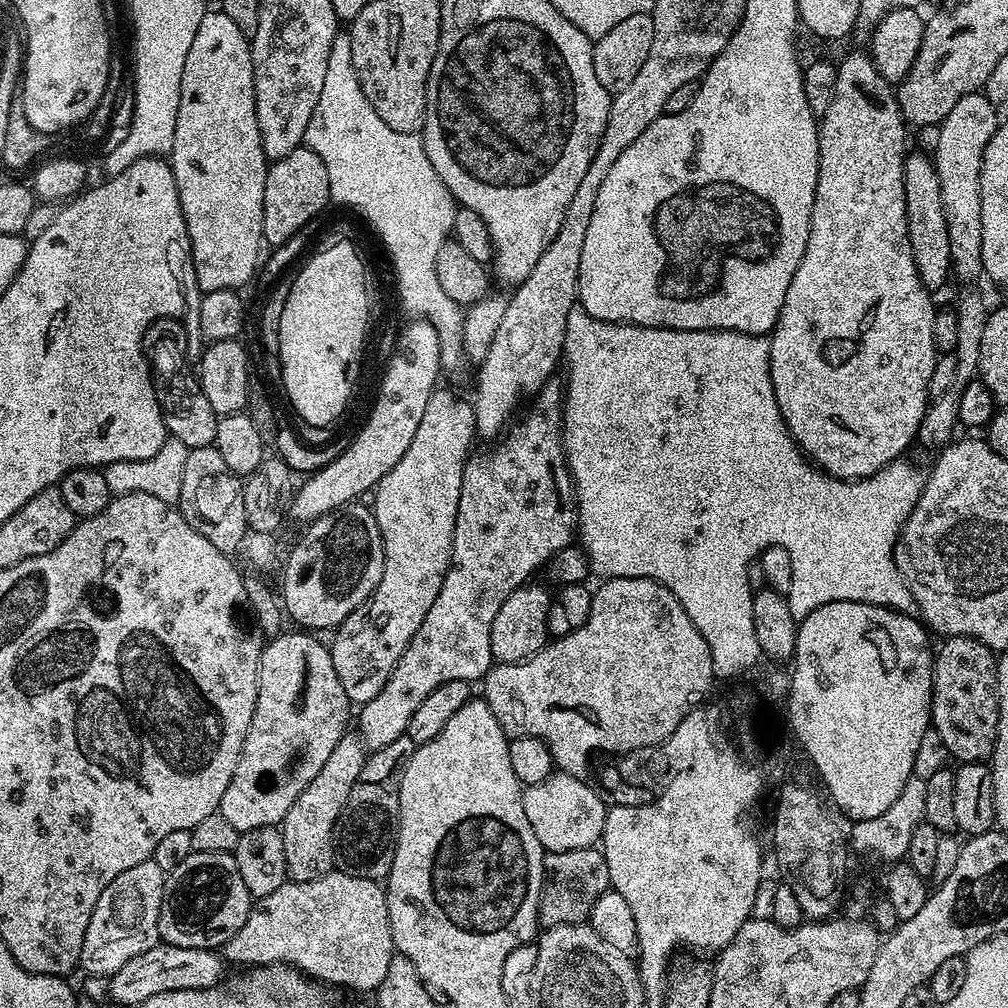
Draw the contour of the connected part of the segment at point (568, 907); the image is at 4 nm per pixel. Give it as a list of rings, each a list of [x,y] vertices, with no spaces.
[[[599,847],[583,848],[582,850],[566,850],[565,852],[544,853],[544,881],[538,902],[540,924],[545,929],[559,924],[582,924],[591,917],[594,906],[602,894],[610,891],[610,870],[606,870],[606,858]]]

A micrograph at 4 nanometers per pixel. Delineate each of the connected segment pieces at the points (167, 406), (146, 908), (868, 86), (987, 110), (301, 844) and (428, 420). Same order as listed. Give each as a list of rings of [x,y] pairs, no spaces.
[[[172,340],[154,341],[152,352],[150,348],[146,359],[150,365],[152,385],[156,391],[167,435],[171,439],[182,442],[190,450],[213,447],[218,430],[217,414],[210,406],[210,401],[206,399],[206,394],[202,394],[202,386],[197,373],[190,367],[177,341],[176,344]]]
[[[152,859],[138,862],[138,866],[122,870],[122,874],[102,890],[102,898],[98,898],[98,906],[94,906],[86,926],[79,962],[81,969],[85,968],[92,976],[110,978],[122,970],[130,958],[138,958],[138,954],[157,944],[160,940],[158,914],[162,906],[165,875]]]
[[[867,51],[852,52],[844,61],[839,61],[834,82],[834,98],[830,98],[830,106],[826,106],[823,116],[819,117],[818,127],[818,186],[814,194],[814,210],[810,218],[810,238],[806,242],[806,254],[802,254],[802,262],[798,262],[798,270],[794,270],[794,278],[790,278],[790,290],[786,290],[786,302],[782,302],[782,310],[776,319],[776,327],[770,333],[770,378],[774,386],[774,398],[778,402],[778,410],[788,427],[788,433],[794,437],[800,451],[811,458],[816,467],[836,477],[837,480],[861,480],[882,470],[890,462],[901,459],[904,452],[917,439],[920,423],[928,409],[930,397],[928,383],[930,374],[934,374],[936,357],[934,346],[934,314],[937,305],[932,304],[933,293],[918,278],[918,270],[914,270],[914,254],[910,250],[910,238],[906,226],[906,198],[894,198],[894,186],[884,186],[880,180],[882,172],[874,168],[866,168],[862,158],[858,158],[858,148],[866,146],[866,140],[874,144],[880,134],[896,128],[896,115],[900,107],[896,101],[893,85],[882,78],[880,71]]]
[[[983,91],[966,94],[954,105],[954,110],[938,125],[938,146],[934,163],[942,190],[942,210],[946,210],[946,226],[950,230],[952,276],[964,284],[976,284],[984,276],[982,266],[982,158],[990,138],[998,127],[996,107]]]
[[[344,735],[338,746],[334,746],[330,758],[326,758],[314,782],[310,782],[310,786],[298,794],[294,806],[290,806],[282,821],[282,846],[286,846],[289,881],[322,878],[333,871],[332,832],[346,806],[346,798],[350,798],[350,790],[354,790],[354,782],[358,782],[358,774],[362,774],[365,759],[366,749],[359,735]]]
[[[440,386],[430,394],[430,402],[426,402],[426,411],[422,413],[422,422],[418,422],[418,431],[414,433],[414,442],[410,442],[406,454],[398,458],[395,466],[381,478],[374,489],[376,501],[371,501],[370,507],[376,515],[384,543],[382,578],[376,589],[335,629],[333,636],[336,637],[330,640],[334,670],[338,670],[338,682],[342,682],[342,690],[346,690],[348,701],[356,706],[370,702],[370,698],[374,698],[374,694],[386,686],[394,666],[398,666],[398,658],[402,658],[406,646],[410,646],[410,638],[414,638],[418,626],[422,626],[426,610],[434,606],[434,598],[438,598],[438,590],[442,590],[442,582],[452,562],[454,522],[462,490],[464,461],[470,455],[468,447],[472,440],[477,439],[473,401],[463,400],[456,392],[459,391]]]

